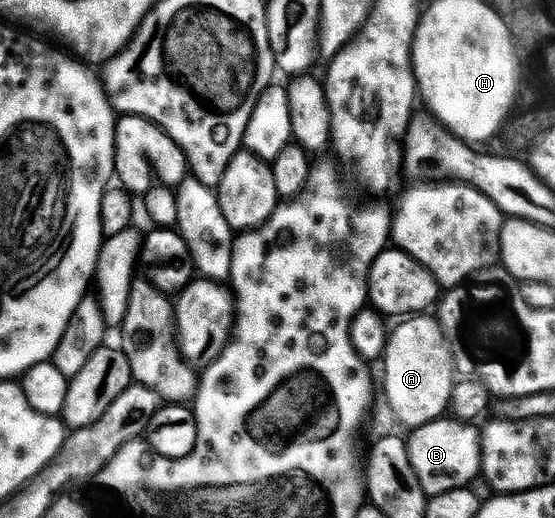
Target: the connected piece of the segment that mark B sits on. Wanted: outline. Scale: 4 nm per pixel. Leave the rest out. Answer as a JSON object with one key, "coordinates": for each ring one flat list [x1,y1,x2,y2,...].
{"coordinates":[[452,417,437,419,409,432,408,457,427,497,448,493,457,487,470,487,482,470,482,441,477,426,459,423]]}

